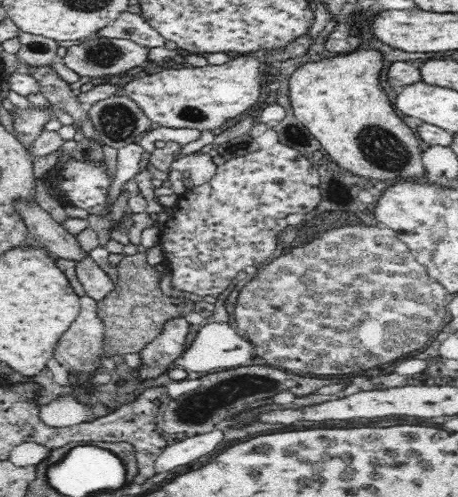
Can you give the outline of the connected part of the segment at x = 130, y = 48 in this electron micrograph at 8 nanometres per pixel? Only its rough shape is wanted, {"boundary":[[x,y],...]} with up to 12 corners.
{"boundary":[[87,38],[61,62],[80,77],[104,78],[148,62],[127,38]]}

